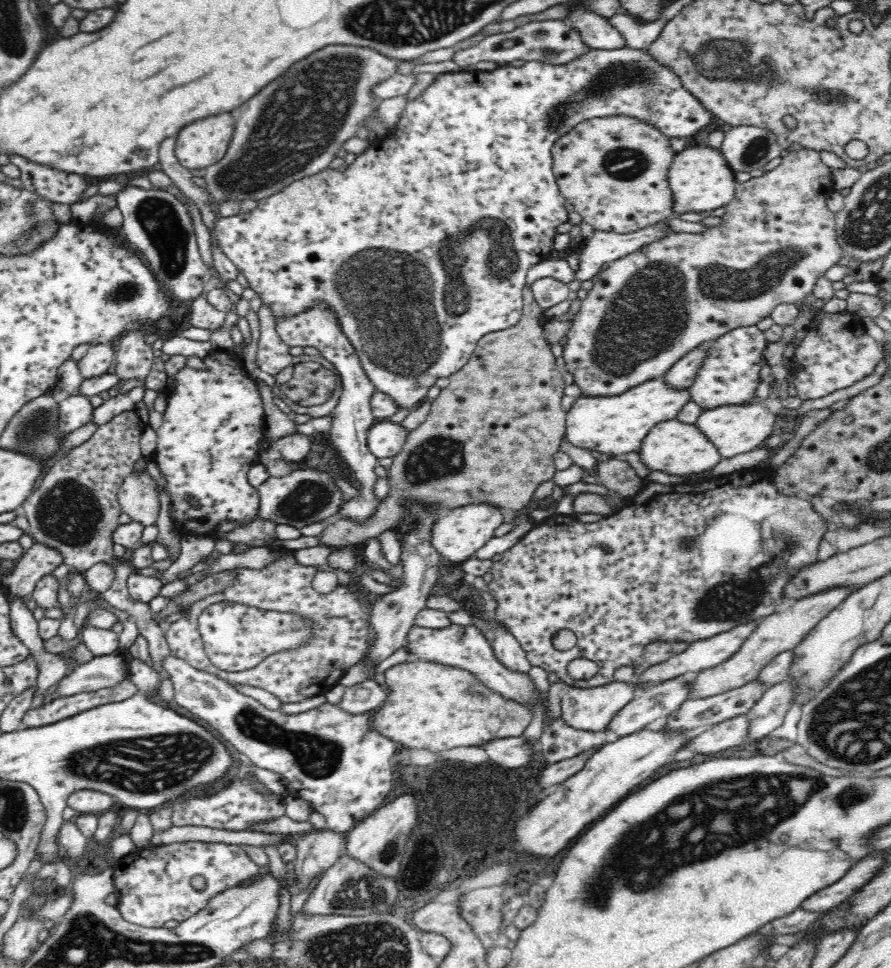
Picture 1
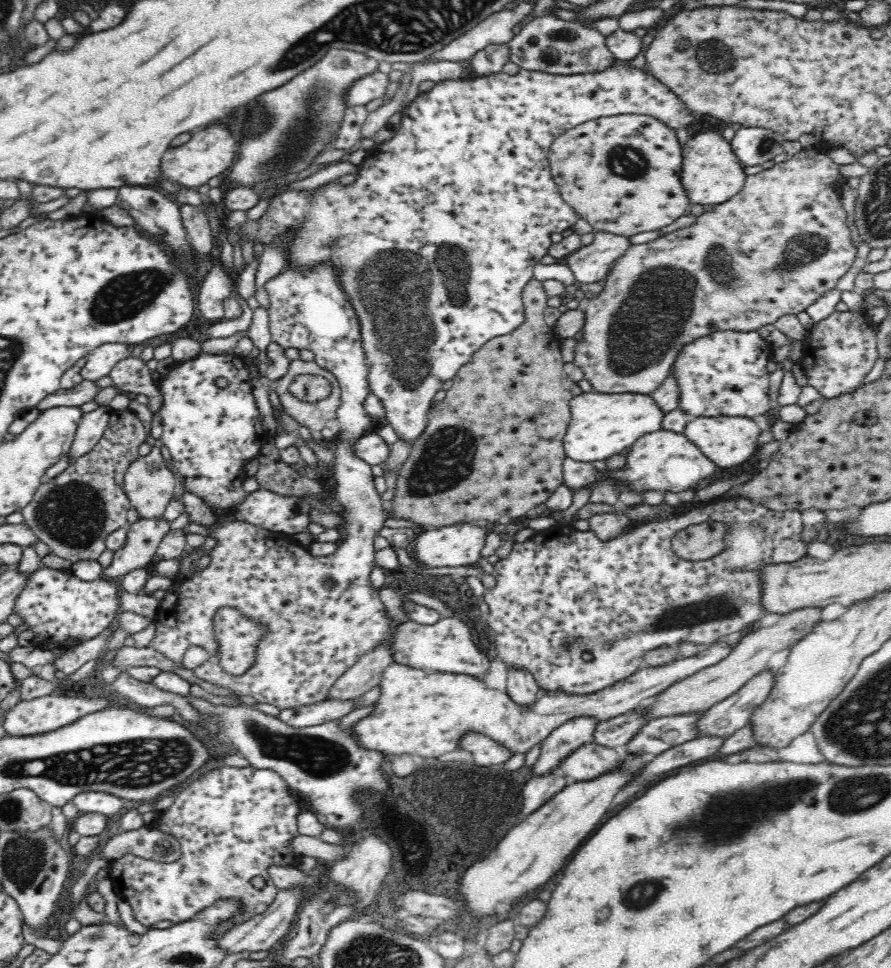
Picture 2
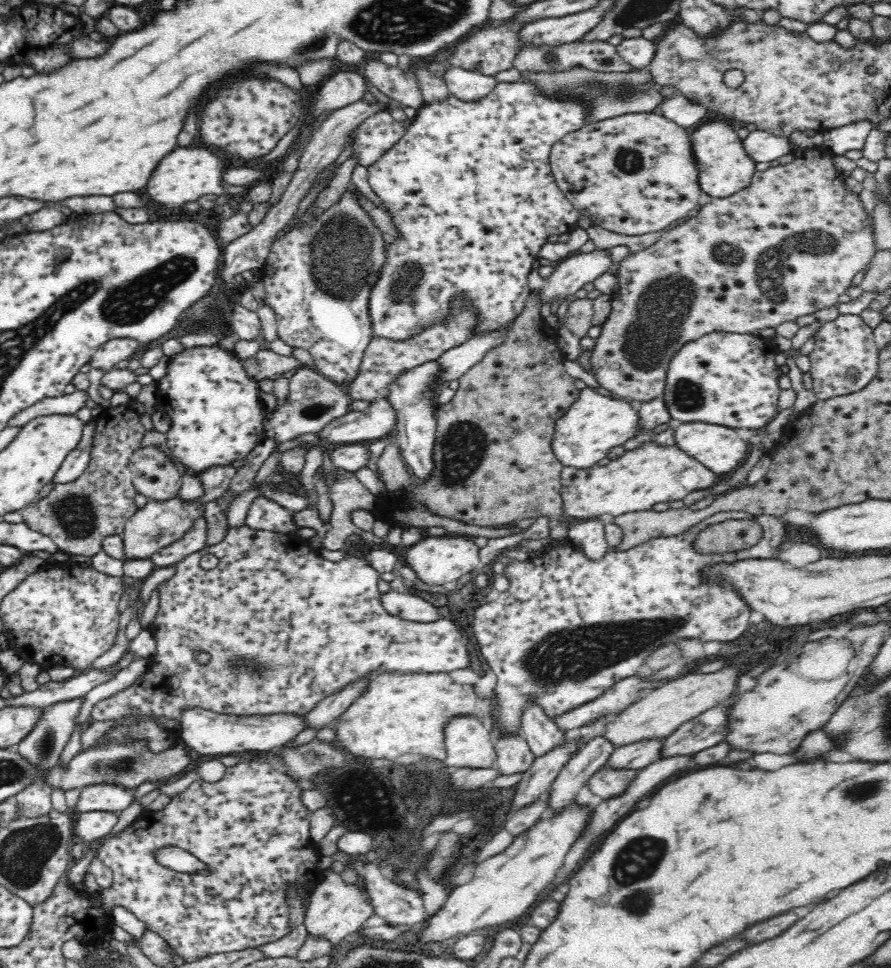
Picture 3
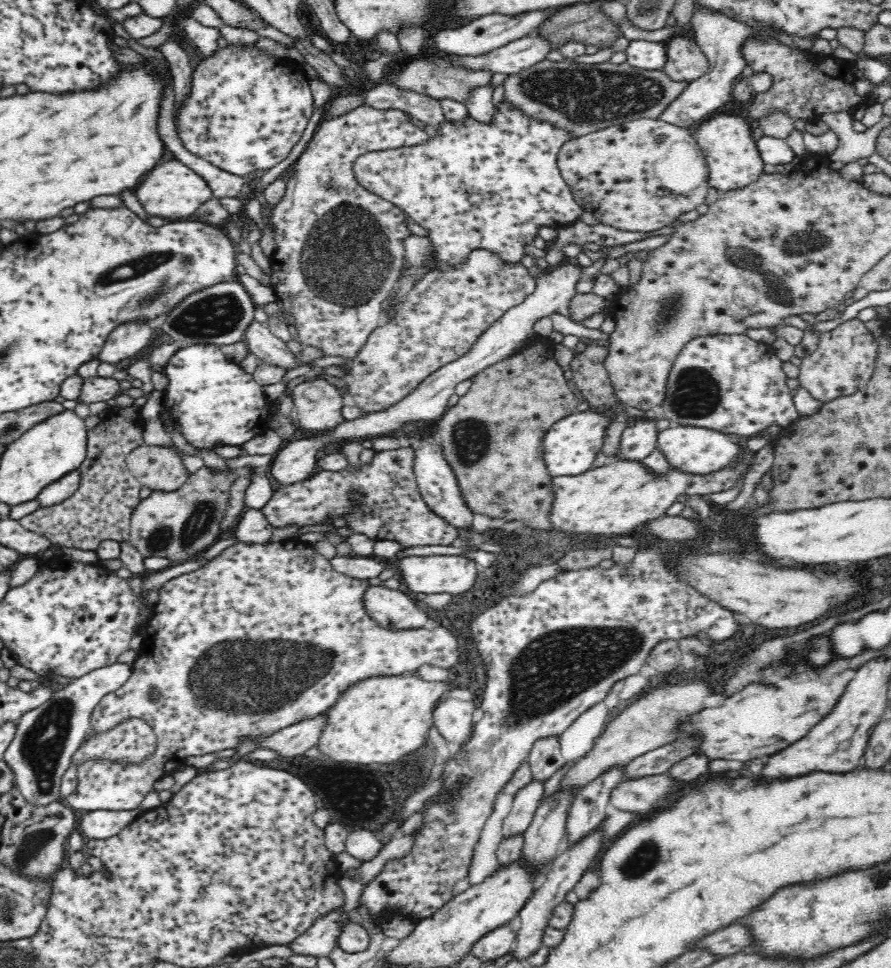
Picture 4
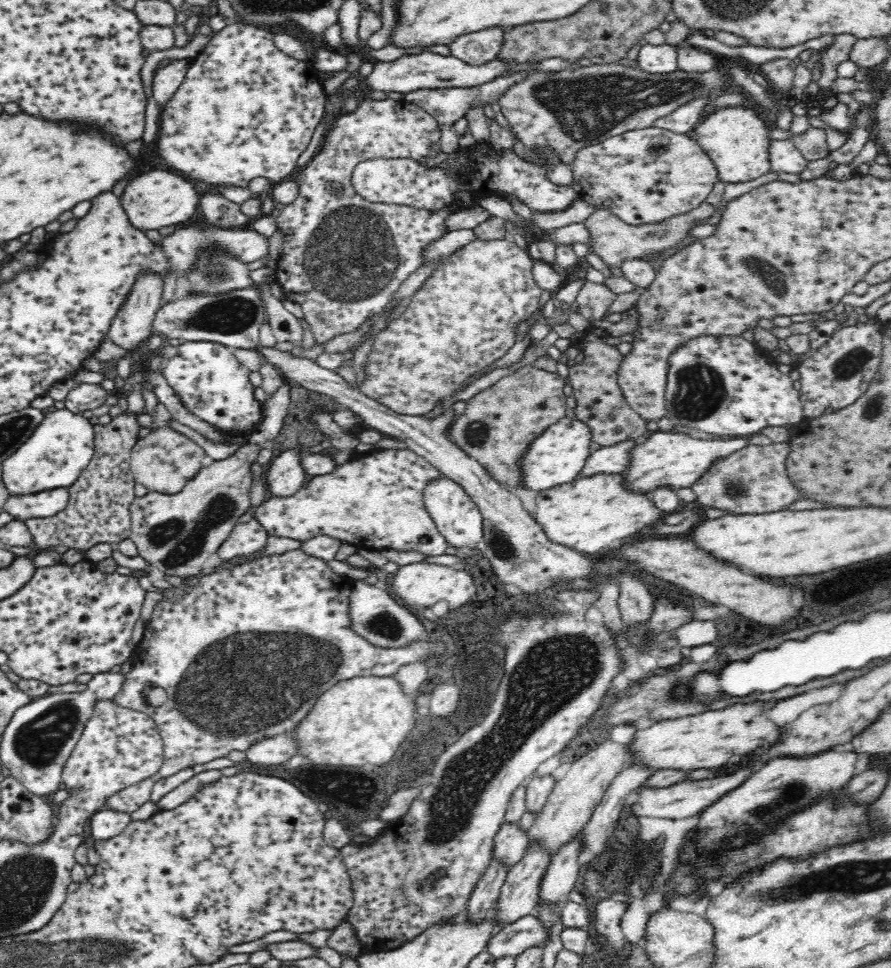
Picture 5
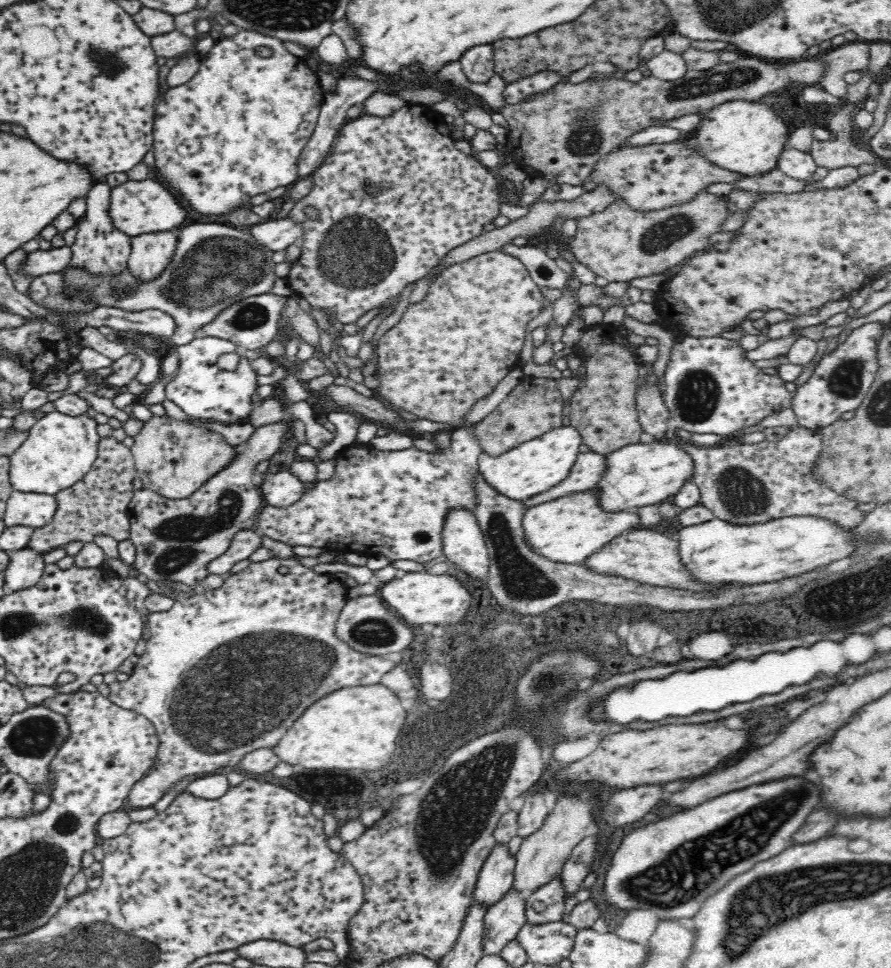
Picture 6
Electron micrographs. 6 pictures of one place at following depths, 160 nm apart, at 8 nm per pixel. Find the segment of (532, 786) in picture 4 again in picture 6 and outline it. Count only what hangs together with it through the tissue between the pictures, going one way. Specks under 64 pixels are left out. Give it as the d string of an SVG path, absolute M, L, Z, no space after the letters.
M496 844L482 866L474 886L472 904L486 911L495 905L510 891L514 881L514 870L514 857L508 853L506 846Z

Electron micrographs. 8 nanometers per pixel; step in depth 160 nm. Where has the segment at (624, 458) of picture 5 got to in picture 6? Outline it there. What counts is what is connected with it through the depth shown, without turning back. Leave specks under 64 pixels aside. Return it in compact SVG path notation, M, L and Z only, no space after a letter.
M592 451L578 453L576 462L570 468L566 478L563 478L556 486L552 486L550 490L544 490L540 494L534 494L522 500L522 505L527 510L532 510L533 506L566 495L591 490L600 480L600 476L604 474L604 470L606 470L606 457L603 454Z

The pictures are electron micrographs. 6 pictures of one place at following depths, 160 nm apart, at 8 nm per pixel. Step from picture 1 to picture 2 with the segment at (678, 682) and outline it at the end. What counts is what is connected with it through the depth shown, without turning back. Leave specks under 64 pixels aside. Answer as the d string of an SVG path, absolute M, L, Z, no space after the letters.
M630 711L612 720L598 722L593 733L594 744L609 750L625 746L647 724L647 718Z

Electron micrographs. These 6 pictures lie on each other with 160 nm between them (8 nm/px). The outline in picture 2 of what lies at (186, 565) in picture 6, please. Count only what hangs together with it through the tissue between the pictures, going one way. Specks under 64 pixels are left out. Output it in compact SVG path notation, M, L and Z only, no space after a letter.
M164 516L154 519L140 518L127 524L126 542L113 553L112 564L103 570L103 576L116 578L124 576L128 570L145 567L162 542L162 538L170 532L170 521Z

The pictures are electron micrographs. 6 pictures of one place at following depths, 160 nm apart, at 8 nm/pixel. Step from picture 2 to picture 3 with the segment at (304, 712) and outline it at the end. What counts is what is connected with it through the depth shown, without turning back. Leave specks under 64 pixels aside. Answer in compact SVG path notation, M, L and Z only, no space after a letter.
M200 708L184 709L181 740L196 751L198 758L233 756L235 753L256 751L266 754L277 751L305 730L303 716L287 714L262 716L234 716L216 714Z

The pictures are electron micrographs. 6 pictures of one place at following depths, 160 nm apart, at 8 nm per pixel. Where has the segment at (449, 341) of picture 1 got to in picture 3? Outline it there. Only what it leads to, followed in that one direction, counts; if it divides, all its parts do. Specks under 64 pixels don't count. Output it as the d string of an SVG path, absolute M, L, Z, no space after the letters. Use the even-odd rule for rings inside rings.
M518 81L514 83L497 83L494 90L481 98L478 102L468 103L449 95L441 103L426 104L418 108L415 121L407 128L406 134L387 150L374 164L367 169L367 180L377 196L386 204L393 218L394 228L399 230L400 238L393 239L388 246L388 260L380 274L380 282L374 285L370 293L370 317L373 334L389 340L406 340L418 334L422 328L440 322L449 316L449 303L459 295L466 295L474 301L478 313L479 323L474 334L482 330L494 330L508 322L515 320L526 307L526 302L532 294L528 287L528 278L532 272L532 262L538 257L543 245L547 245L547 238L551 235L571 233L577 228L580 211L566 198L555 181L551 166L550 155L553 144L575 130L580 130L586 122L586 109L578 101L562 101L550 99L538 93L534 83ZM428 361L423 365L404 374L402 378L398 378L394 384L390 385L387 400L397 412L397 425L395 426L395 429L398 430L397 444L407 468L416 476L416 479L427 481L435 471L433 454L437 422L436 408L432 407L432 396L434 396L434 385L437 384L439 376L439 365L438 361Z

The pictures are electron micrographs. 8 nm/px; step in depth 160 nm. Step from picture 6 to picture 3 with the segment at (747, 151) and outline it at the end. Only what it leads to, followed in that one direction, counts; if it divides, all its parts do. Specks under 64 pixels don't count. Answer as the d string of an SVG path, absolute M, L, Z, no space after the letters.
M726 121L710 122L695 129L690 135L695 161L697 162L698 182L702 192L714 198L726 198L750 186L756 172L754 160L748 156L738 130Z

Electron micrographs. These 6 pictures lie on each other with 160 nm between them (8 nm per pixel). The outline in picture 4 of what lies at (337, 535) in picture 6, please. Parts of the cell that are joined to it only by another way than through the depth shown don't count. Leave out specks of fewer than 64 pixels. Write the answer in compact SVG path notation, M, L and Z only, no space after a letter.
M414 446L410 447L400 447L396 450L383 450L377 452L374 455L374 458L368 462L368 464L359 464L358 466L352 466L348 464L348 468L344 468L344 470L332 472L323 470L315 474L313 477L309 479L297 482L293 485L283 486L281 489L274 491L272 496L270 496L270 500L266 502L262 508L260 508L261 512L265 515L266 521L275 528L286 528L286 527L297 527L300 528L302 526L312 526L316 524L327 524L328 522L332 523L335 519L339 519L344 517L346 519L346 526L350 530L351 536L353 534L364 534L368 538L377 541L377 540L392 540L392 542L397 542L403 547L408 546L450 546L454 540L459 538L458 529L454 529L452 525L446 523L444 519L440 516L434 514L428 509L428 505L424 503L424 499L422 499L422 495L420 495L418 490L418 485L415 479L414 472L414 459L415 459L415 449Z

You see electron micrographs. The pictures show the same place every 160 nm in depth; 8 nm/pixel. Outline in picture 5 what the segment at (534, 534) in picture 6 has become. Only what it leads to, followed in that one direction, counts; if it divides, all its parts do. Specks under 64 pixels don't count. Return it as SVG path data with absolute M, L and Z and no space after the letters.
M618 473L576 478L538 491L536 512L532 516L553 543L597 558L666 515L652 503L650 495L628 491L624 487L622 473Z

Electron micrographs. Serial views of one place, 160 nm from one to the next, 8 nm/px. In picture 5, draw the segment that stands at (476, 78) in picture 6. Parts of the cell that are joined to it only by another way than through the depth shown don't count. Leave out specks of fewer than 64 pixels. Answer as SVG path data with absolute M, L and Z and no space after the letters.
M488 28L482 32L459 36L449 44L451 55L472 66L492 62L502 48L505 32L502 28Z

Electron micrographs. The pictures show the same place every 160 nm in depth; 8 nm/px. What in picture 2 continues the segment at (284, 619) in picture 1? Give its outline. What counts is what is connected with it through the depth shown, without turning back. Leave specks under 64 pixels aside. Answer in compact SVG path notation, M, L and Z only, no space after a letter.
M228 607L220 609L214 620L222 668L230 674L244 674L254 662L256 646L264 629L248 621L240 611Z

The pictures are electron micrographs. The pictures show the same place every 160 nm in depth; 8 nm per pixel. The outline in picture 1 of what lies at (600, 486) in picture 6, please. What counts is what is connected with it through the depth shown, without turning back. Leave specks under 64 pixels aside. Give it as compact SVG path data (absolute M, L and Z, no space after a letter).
M754 403L719 406L712 410L704 409L702 414L698 416L698 420L694 422L694 425L718 449L721 458L728 459L737 454L744 454L745 452L765 446L766 439L776 431L774 427L775 415L775 413Z

